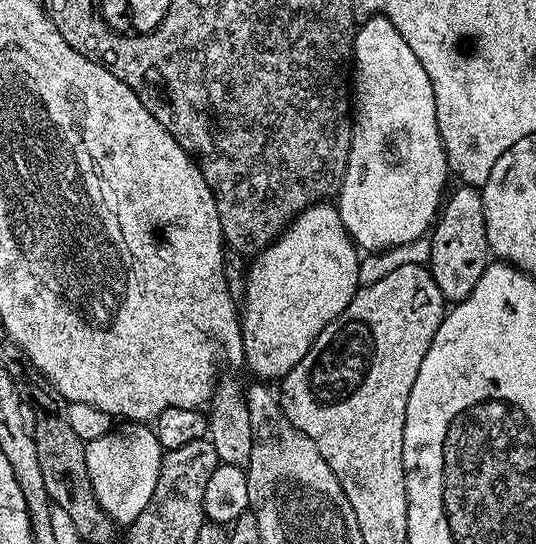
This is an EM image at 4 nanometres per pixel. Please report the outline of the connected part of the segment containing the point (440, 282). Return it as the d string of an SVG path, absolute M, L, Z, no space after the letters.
M458 185L452 191L449 192L429 236L428 266L440 293L447 301L466 299L470 295L472 289L477 287L492 255L486 236L486 210L482 204L481 190L474 185Z

